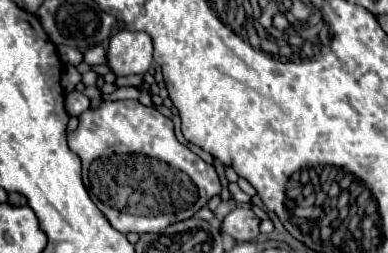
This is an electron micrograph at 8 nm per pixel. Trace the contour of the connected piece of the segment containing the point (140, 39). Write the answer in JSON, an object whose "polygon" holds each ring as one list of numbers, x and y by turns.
{"polygon":[[122,29,110,37,106,49,108,67,114,75,146,73,152,65,152,39,142,31]]}

